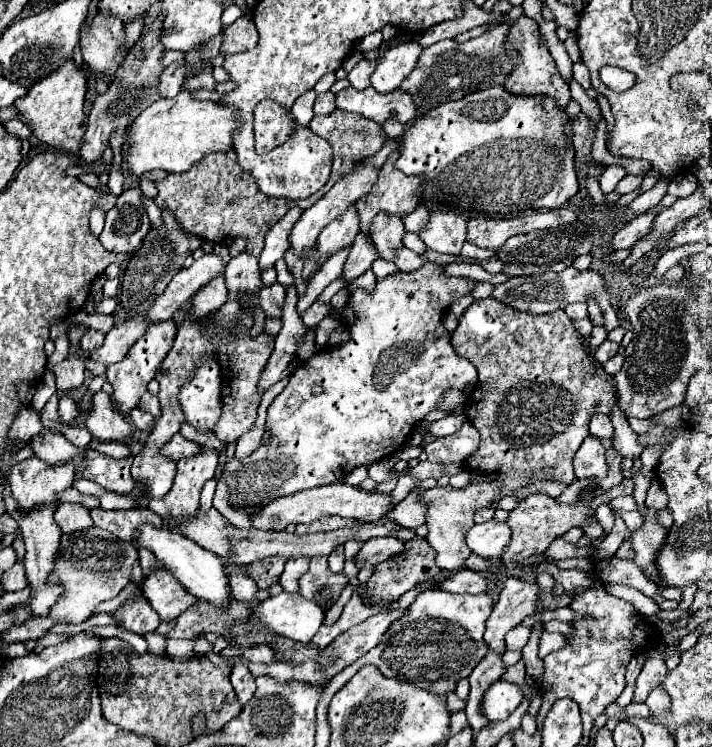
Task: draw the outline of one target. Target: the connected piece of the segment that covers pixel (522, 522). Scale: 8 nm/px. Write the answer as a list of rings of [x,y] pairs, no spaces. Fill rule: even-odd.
[[[624,478],[618,486],[608,490],[607,493],[603,493],[599,499],[593,499],[587,505],[583,505],[581,501],[577,501],[577,503],[557,503],[553,497],[549,497],[545,493],[535,493],[535,495],[529,495],[525,499],[519,499],[517,507],[513,511],[509,511],[507,525],[511,527],[511,541],[509,541],[509,545],[507,545],[505,553],[503,553],[503,561],[505,563],[509,563],[509,561],[523,561],[529,555],[543,553],[553,539],[561,537],[563,533],[567,533],[573,527],[581,527],[584,535],[590,539],[599,539],[603,533],[603,528],[599,522],[597,523],[596,519],[591,518],[589,509],[597,507],[599,503],[605,503],[605,501],[608,503],[619,496],[632,495],[634,489],[633,479]]]

